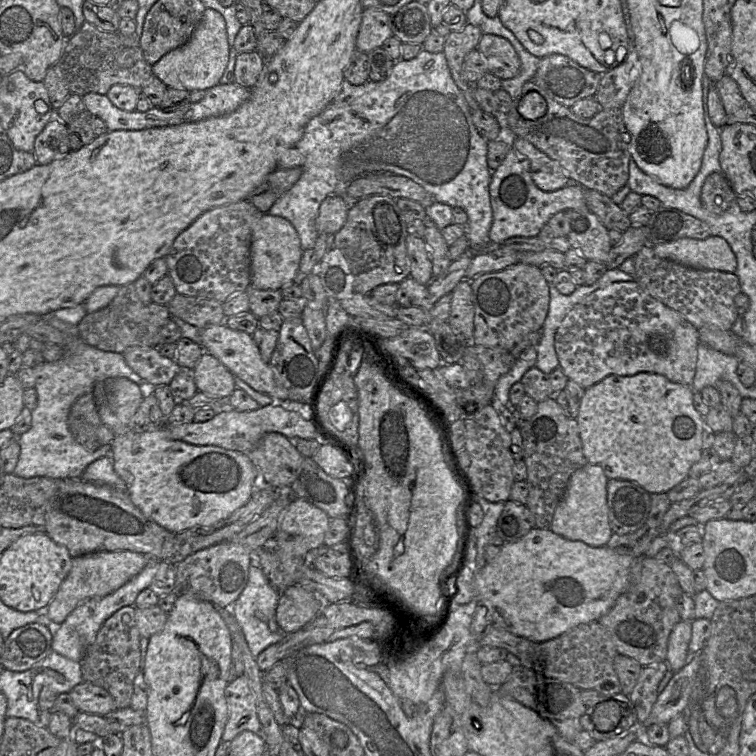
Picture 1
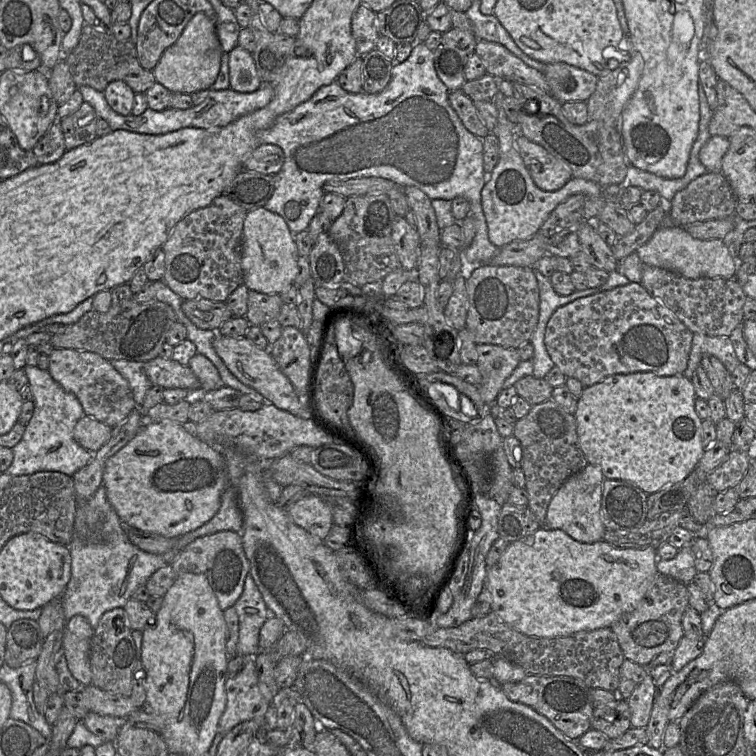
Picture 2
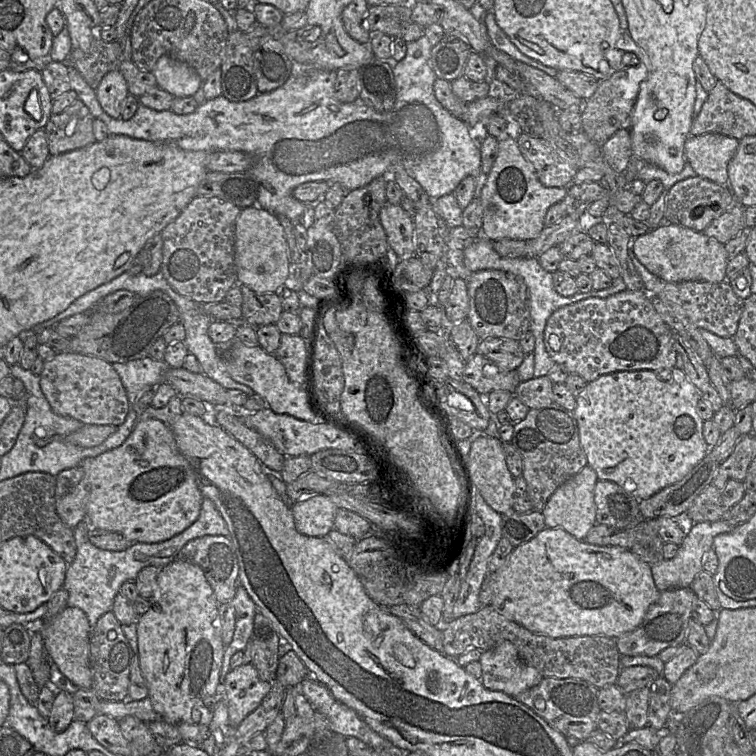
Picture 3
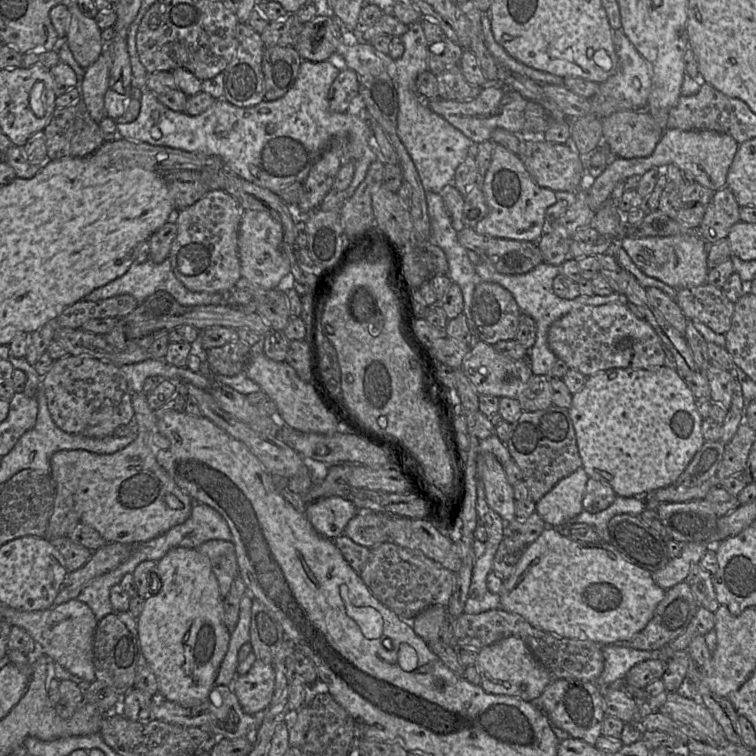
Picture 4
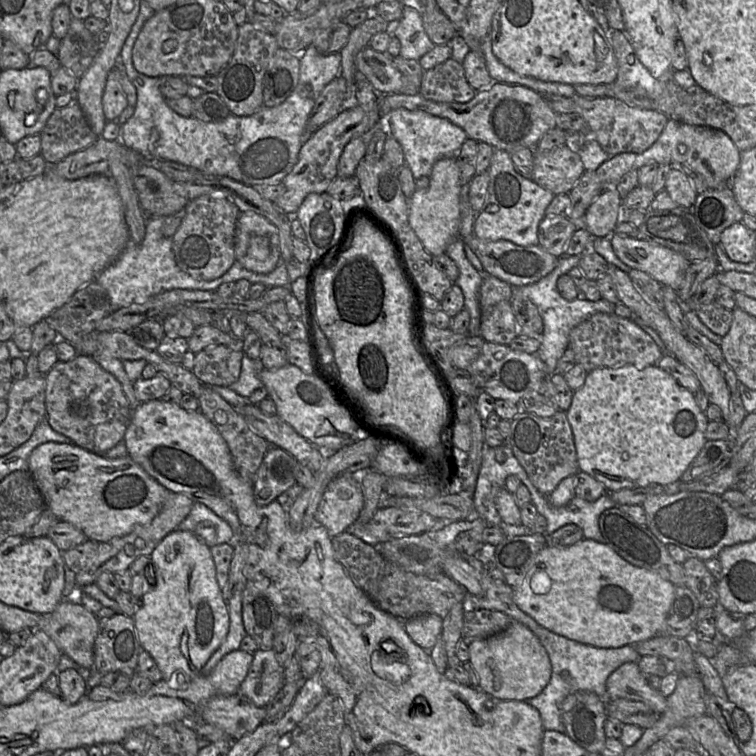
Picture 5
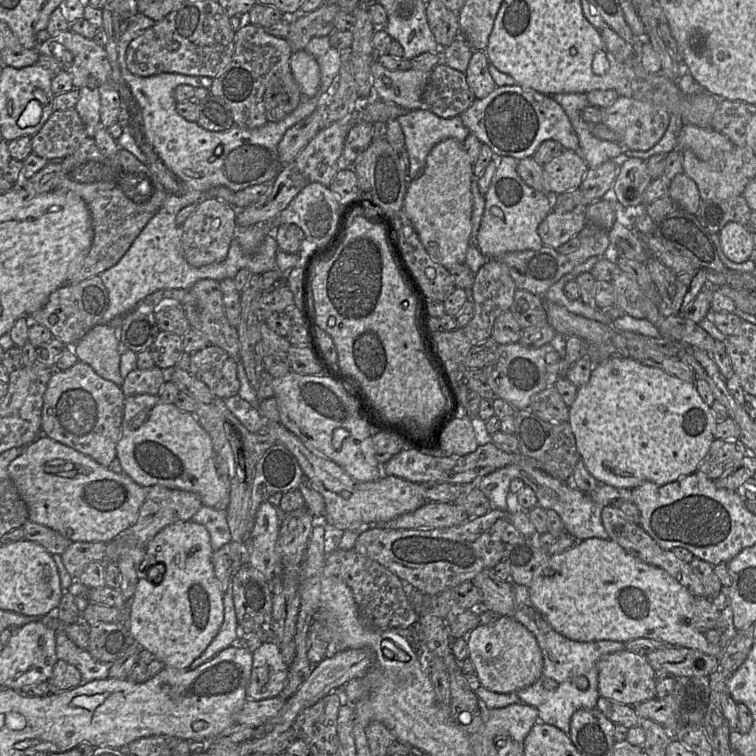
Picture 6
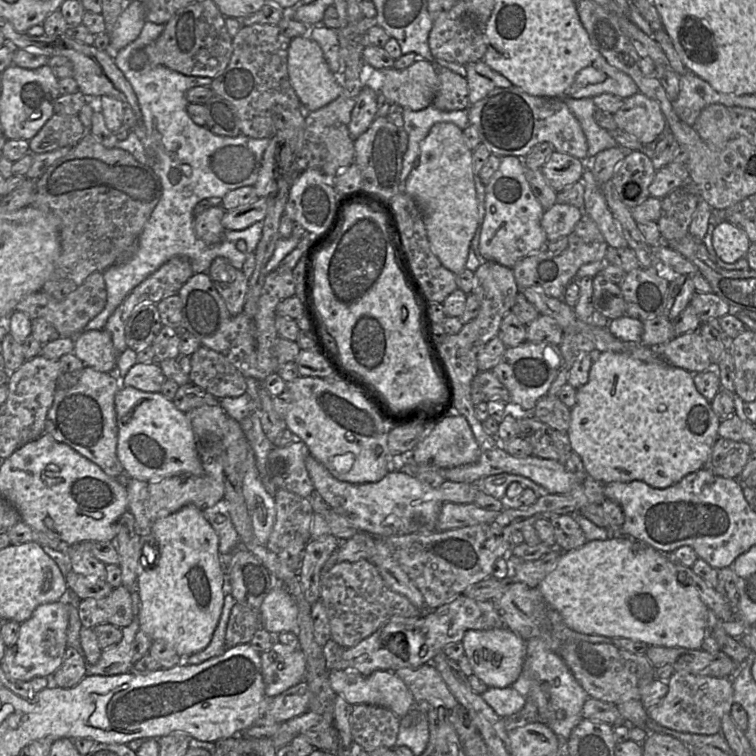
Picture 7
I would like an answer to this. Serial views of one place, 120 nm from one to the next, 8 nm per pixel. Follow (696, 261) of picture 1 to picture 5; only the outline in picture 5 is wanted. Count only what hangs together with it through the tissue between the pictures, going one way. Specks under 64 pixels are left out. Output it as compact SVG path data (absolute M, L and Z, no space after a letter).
M627 235L609 237L617 257L632 269L641 270L662 285L680 289L690 262L680 253L654 242Z

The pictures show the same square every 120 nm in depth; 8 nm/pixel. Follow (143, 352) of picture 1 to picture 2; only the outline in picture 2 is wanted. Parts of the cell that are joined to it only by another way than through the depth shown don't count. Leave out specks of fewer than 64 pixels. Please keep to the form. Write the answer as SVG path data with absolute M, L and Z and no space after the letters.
M157 356L144 362L144 372L152 385L187 389L191 392L191 397L201 392L200 382L189 366L171 358Z

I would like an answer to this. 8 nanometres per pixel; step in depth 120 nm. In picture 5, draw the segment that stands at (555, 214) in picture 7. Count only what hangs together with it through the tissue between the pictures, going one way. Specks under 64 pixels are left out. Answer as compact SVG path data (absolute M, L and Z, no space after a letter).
M566 215L545 216L538 226L538 245L557 258L565 256L567 243L577 228Z

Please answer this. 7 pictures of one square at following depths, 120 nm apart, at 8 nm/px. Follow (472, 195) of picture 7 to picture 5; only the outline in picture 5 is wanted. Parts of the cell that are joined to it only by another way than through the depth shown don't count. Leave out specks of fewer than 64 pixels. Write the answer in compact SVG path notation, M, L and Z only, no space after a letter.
M442 158L436 161L429 180L428 188L416 189L408 200L408 223L425 250L432 256L436 256L446 253L448 246L459 237L459 196L462 182L456 158Z

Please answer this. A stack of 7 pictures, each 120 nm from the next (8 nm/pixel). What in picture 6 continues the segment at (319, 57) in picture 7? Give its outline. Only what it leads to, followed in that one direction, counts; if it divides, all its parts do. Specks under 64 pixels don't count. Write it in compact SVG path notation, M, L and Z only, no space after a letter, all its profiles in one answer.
M299 50L292 53L289 64L303 97L314 97L320 87L320 70L315 58Z

